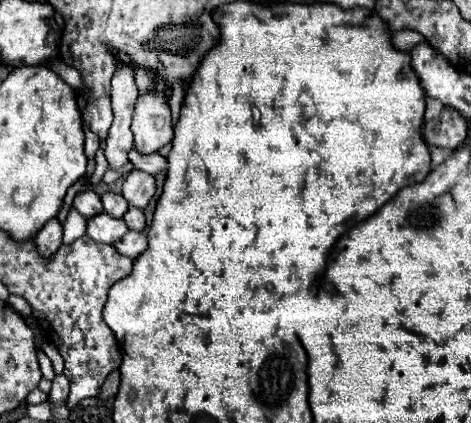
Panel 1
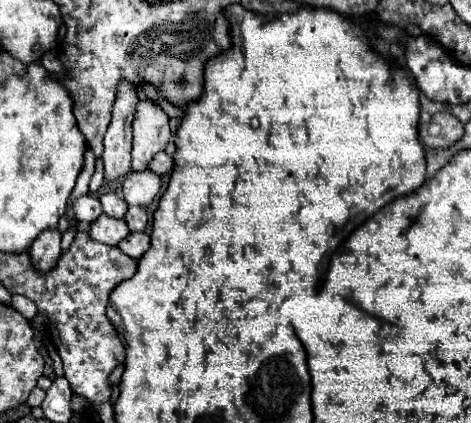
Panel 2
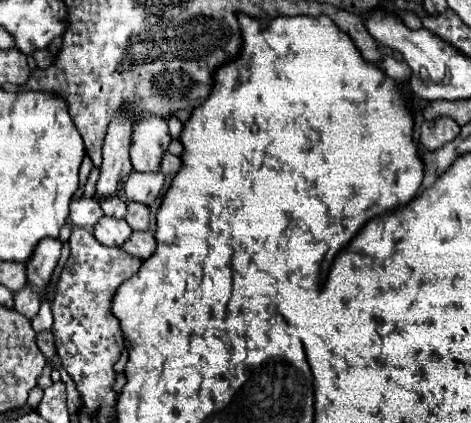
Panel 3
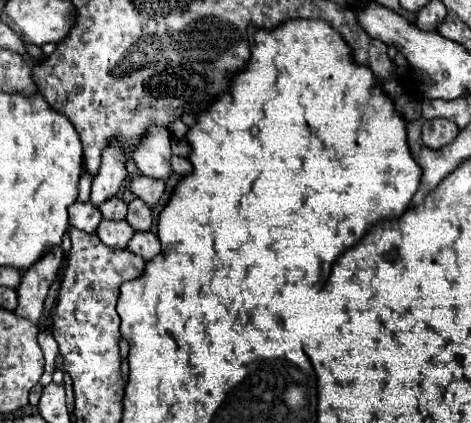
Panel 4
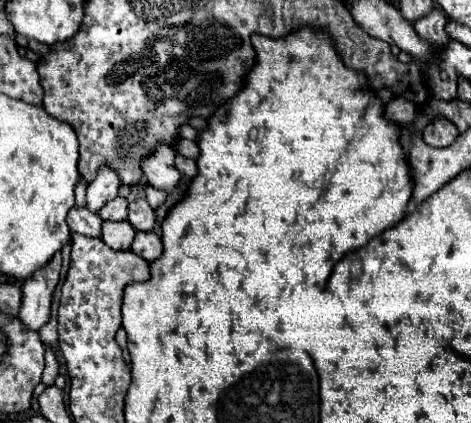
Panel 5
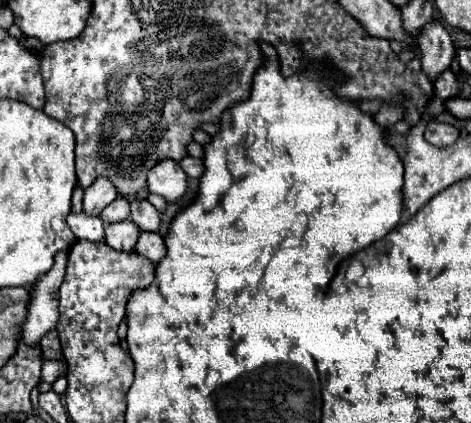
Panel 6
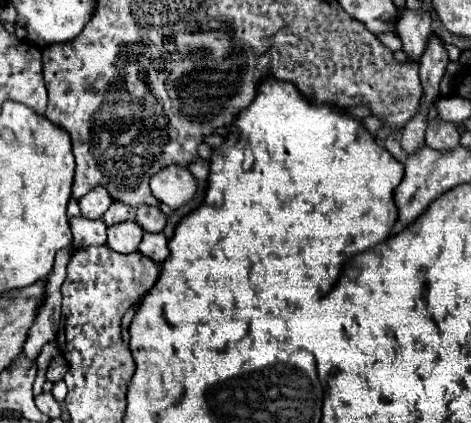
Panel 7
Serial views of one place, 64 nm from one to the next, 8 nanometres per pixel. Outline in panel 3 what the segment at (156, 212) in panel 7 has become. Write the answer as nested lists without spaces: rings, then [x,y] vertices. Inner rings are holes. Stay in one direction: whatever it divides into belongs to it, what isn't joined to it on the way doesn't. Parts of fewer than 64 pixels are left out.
[[[130,202],[128,204],[126,222],[130,224],[132,230],[148,230],[148,226],[150,226],[148,206],[146,204],[140,204],[140,202]]]

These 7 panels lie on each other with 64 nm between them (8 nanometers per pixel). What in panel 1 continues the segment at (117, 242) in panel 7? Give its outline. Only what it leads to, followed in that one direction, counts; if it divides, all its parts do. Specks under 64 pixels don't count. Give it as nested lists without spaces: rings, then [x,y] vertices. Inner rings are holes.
[[[104,212],[100,216],[94,216],[92,220],[88,220],[88,236],[102,244],[114,244],[126,232],[128,232],[128,226],[124,220],[112,218]]]

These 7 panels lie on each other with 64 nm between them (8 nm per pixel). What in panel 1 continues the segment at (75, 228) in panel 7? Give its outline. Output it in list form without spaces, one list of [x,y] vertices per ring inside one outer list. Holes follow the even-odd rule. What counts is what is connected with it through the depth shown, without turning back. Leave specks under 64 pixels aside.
[[[82,190],[76,198],[74,198],[74,208],[88,220],[88,218],[94,218],[98,214],[102,214],[102,202],[100,202],[100,196],[92,190]]]

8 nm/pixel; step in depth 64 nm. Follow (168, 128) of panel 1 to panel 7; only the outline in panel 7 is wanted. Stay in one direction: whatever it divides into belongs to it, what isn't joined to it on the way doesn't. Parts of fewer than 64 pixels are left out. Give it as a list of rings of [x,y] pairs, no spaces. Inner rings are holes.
[[[164,168],[152,176],[150,188],[154,196],[170,208],[180,208],[196,196],[196,178],[186,168]]]

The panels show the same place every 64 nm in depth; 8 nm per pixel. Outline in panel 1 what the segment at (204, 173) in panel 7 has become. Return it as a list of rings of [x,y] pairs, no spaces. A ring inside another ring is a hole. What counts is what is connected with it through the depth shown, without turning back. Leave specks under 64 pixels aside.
[[[136,150],[130,152],[130,162],[138,168],[138,170],[144,170],[148,174],[158,174],[160,170],[166,170],[168,166],[168,160],[162,156],[162,154],[152,154],[152,156],[140,156]]]

